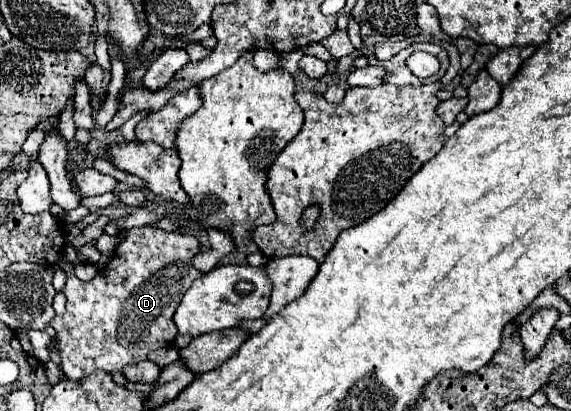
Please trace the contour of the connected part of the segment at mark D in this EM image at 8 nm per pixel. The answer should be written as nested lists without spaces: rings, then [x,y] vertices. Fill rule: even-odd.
[[[143,226],[127,232],[127,238],[115,248],[113,260],[101,268],[93,280],[81,282],[73,274],[73,264],[67,264],[67,284],[63,290],[67,298],[67,312],[63,316],[55,316],[51,322],[57,330],[63,374],[69,380],[81,380],[97,370],[121,372],[127,364],[145,360],[149,352],[173,346],[177,334],[173,314],[191,282],[203,276],[203,272],[193,266],[193,254],[197,252],[201,252],[201,242],[193,234],[165,232],[155,226]]]

